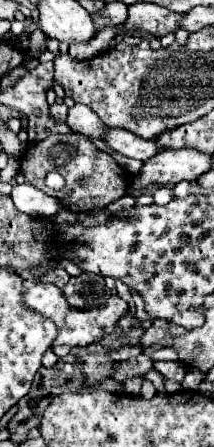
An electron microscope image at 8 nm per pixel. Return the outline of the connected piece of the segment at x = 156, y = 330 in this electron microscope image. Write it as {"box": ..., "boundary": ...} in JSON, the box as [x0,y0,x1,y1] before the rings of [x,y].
{"box":[141,320,169,348],"boundary":[[[153,320],[153,326],[145,332],[145,336],[141,338],[141,344],[149,348],[149,346],[153,346],[155,342],[159,342],[159,340],[167,338],[167,336],[169,336],[167,326],[169,326],[169,322],[167,322],[167,320]]]}

